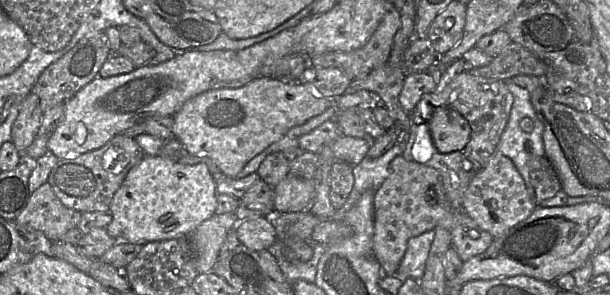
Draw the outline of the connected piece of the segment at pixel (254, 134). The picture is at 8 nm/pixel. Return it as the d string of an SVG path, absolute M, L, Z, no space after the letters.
M260 77L239 88L214 89L187 100L173 115L173 137L191 154L210 158L224 175L237 178L238 173L257 154L282 138L291 128L323 113L336 101L338 99L321 97L311 87L299 82Z

